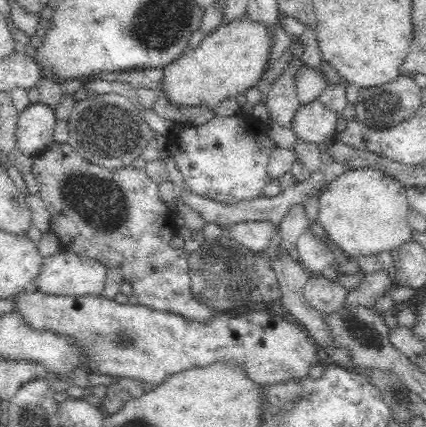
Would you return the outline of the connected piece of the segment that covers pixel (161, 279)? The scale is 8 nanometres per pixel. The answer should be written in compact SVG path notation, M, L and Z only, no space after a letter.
M54 141L41 155L33 157L31 172L39 182L37 192L50 213L49 228L59 238L59 248L86 256L104 265L104 269L116 270L122 282L132 285L138 304L156 312L177 313L192 320L208 321L217 310L202 303L191 286L189 264L183 251L168 243L174 235L172 211L160 197L158 184L148 177L144 166L118 166L106 168L83 159L67 142Z

